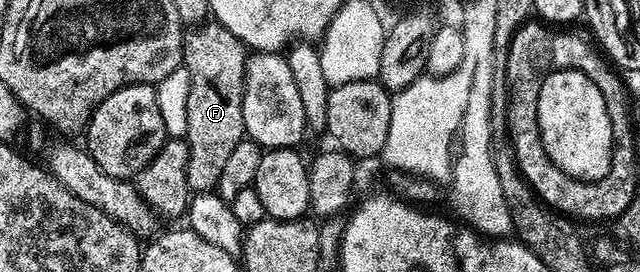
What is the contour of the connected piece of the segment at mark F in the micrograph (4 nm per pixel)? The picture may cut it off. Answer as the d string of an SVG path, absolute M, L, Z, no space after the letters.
M208 19L183 34L183 64L189 73L187 186L195 193L216 188L229 155L245 140L243 100L249 50L226 27Z

